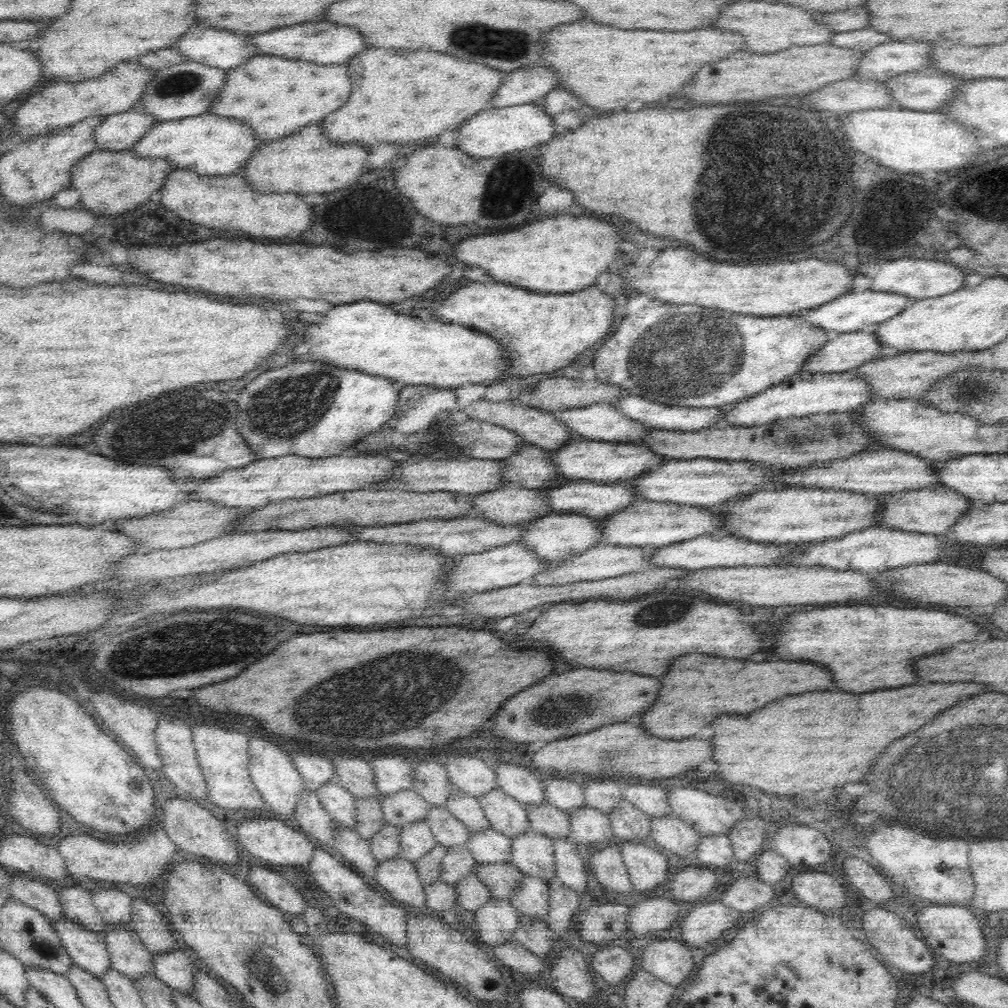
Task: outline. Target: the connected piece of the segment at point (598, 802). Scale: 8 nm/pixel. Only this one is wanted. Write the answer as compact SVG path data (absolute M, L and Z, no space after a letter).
M612 779L586 781L581 787L585 804L607 815L622 799L621 788L623 785Z

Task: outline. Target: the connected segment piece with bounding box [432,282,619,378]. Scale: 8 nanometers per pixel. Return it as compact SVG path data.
M468 284L450 298L436 302L432 319L462 324L500 341L511 362L509 376L526 378L554 373L572 365L580 354L612 334L619 308L614 295L596 287L572 293L535 293L506 284Z

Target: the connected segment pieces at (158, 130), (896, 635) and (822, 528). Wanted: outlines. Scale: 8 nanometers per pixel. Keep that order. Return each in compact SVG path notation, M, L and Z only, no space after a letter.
M208 112L200 116L159 122L127 150L142 157L166 159L174 168L192 170L200 175L230 176L244 168L256 148L263 144L262 139L256 137L244 121Z
M836 606L820 608L812 612L794 614L782 626L774 640L774 652L782 654L782 660L806 660L826 664L834 672L834 682L844 692L872 692L880 688L900 688L916 684L916 670L910 664L916 658L940 654L960 642L972 642L984 628L964 616L944 610L920 610L920 608L890 608L890 606Z
M796 487L766 488L741 496L722 505L718 513L722 515L721 535L736 535L757 543L798 545L834 540L852 532L878 527L878 508L879 496L838 489Z

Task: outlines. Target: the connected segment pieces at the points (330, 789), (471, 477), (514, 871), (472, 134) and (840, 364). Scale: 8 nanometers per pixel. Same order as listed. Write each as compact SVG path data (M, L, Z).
M336 779L328 781L315 790L323 809L336 823L355 830L354 797Z
M408 456L402 459L394 476L384 480L384 482L376 482L371 488L380 490L404 489L416 492L432 492L432 491L452 491L455 493L464 493L469 495L478 495L482 492L494 492L500 488L504 488L504 475L502 475L504 461L494 459L434 459L430 457L414 458Z
M476 862L473 865L474 875L491 892L495 899L508 900L513 890L520 884L522 872L518 867L509 862L502 864L481 864Z
M536 103L490 107L471 116L470 120L464 120L458 128L460 128L460 134L457 137L456 147L476 158L490 158L490 156L516 152L516 150L534 148L534 146L546 144L550 138L557 136L554 119L548 115L542 105L536 105Z
M869 330L833 334L816 354L812 354L802 372L833 374L854 371L869 361L891 355Z

